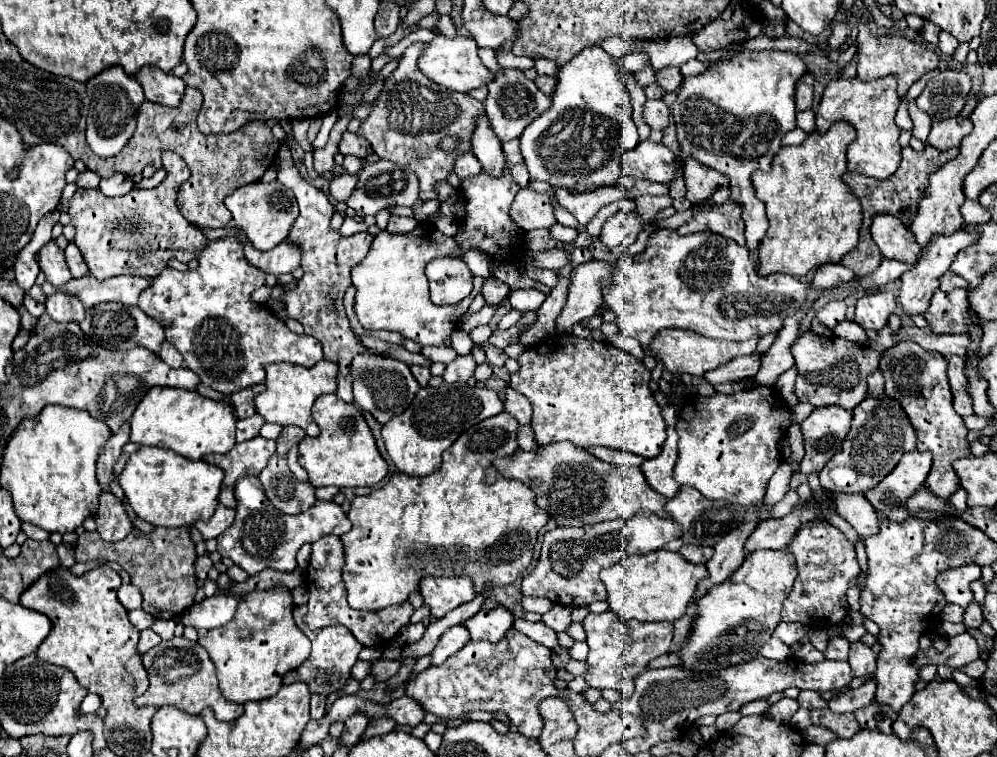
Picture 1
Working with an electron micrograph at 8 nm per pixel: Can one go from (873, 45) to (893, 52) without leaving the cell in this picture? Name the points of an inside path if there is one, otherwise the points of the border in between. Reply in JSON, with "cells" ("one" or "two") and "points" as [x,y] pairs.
{"cells":"one","points":[[878,53],[889,48]]}

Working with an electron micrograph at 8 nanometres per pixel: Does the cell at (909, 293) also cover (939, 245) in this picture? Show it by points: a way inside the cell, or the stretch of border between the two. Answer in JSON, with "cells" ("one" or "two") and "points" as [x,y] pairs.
{"cells":"one","points":[[931,256]]}

